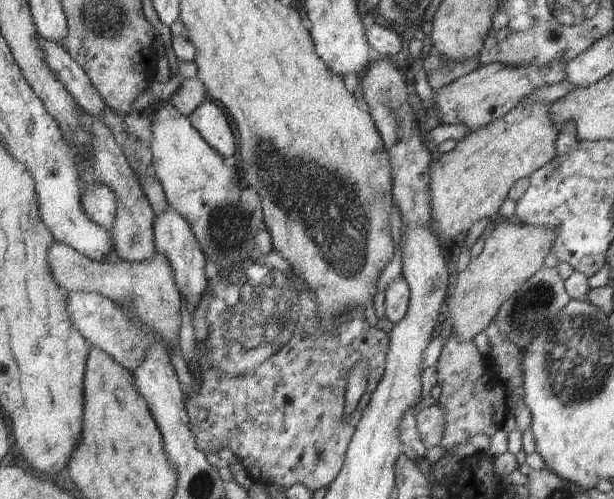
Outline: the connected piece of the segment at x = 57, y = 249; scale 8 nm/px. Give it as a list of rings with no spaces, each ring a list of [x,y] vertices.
[[[56,240],[50,247],[49,263],[54,281],[66,293],[94,291],[110,299],[116,306],[130,307],[134,315],[138,315],[150,327],[150,331],[154,331],[154,335],[168,345],[168,349],[179,348],[183,298],[176,283],[174,267],[160,251],[156,251],[150,261],[101,263]]]

